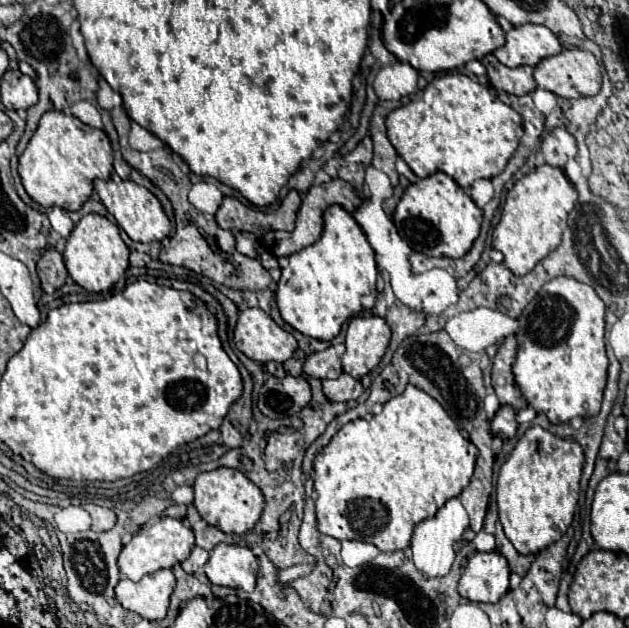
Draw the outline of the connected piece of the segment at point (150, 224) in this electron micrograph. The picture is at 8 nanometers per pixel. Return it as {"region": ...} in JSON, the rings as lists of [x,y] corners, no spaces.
{"region":[[[94,180],[94,190],[100,196],[106,210],[116,218],[118,226],[130,236],[130,240],[146,244],[146,242],[164,240],[170,234],[170,220],[164,214],[160,200],[150,190],[146,190],[144,186],[138,186],[130,180],[124,180],[124,182]]]}

